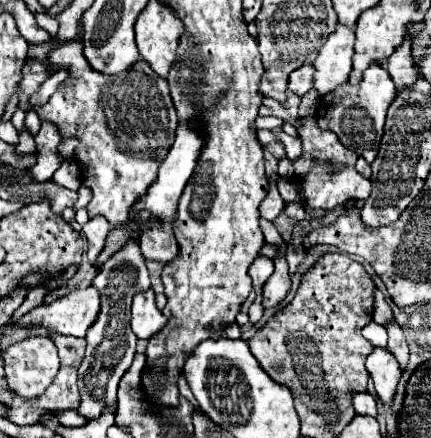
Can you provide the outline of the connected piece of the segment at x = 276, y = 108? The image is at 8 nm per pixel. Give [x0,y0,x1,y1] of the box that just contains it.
[259,97,302,129]

